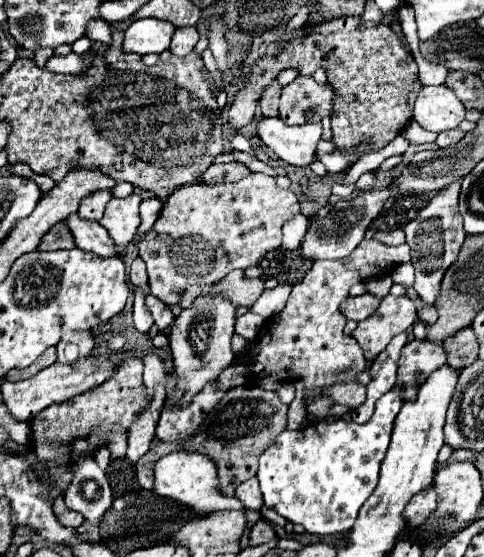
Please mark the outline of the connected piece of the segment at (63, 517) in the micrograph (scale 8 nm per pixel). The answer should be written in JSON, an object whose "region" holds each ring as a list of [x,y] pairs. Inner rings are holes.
{"region":[[[57,496],[57,498],[55,498],[53,510],[55,510],[55,514],[57,514],[57,518],[59,518],[59,522],[61,522],[63,526],[79,528],[79,526],[85,522],[85,518],[83,518],[81,514],[77,514],[77,512],[73,512],[73,510],[69,510],[69,508],[65,506],[63,496]]]}

